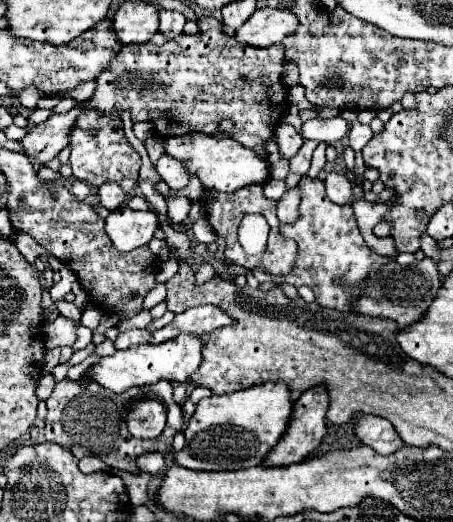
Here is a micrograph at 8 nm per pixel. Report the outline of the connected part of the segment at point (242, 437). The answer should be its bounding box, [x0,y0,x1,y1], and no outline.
[172,382,292,470]

